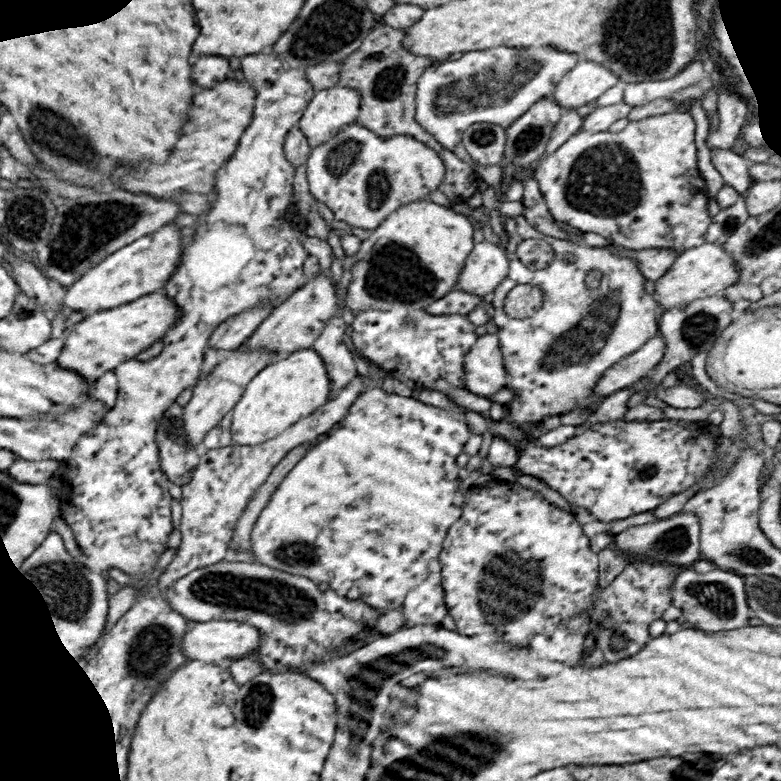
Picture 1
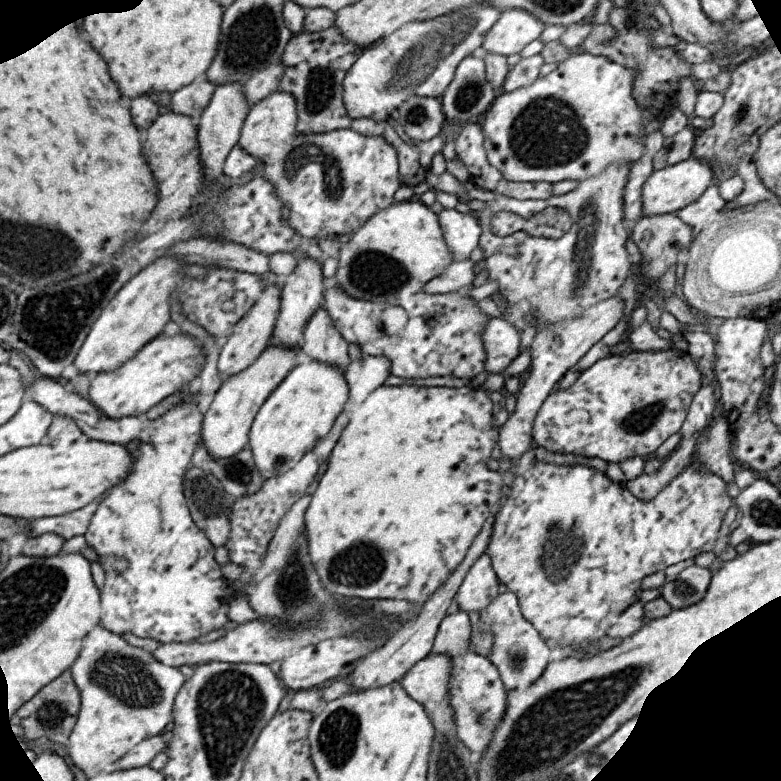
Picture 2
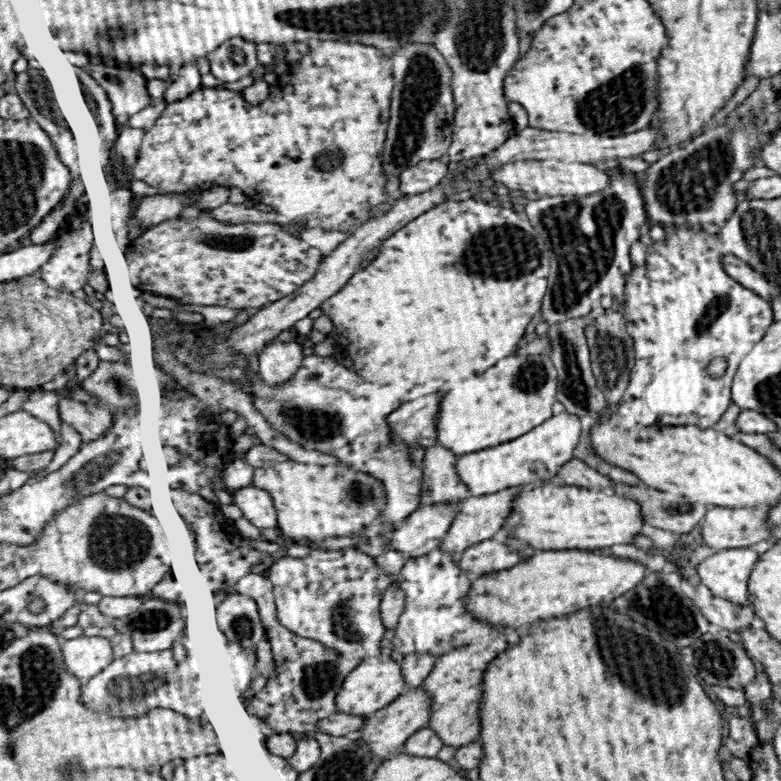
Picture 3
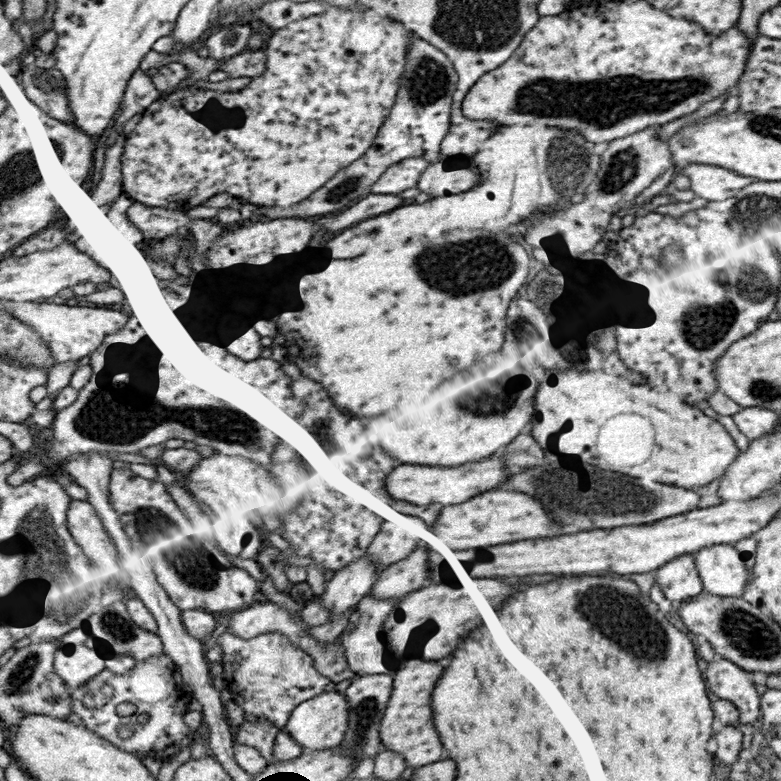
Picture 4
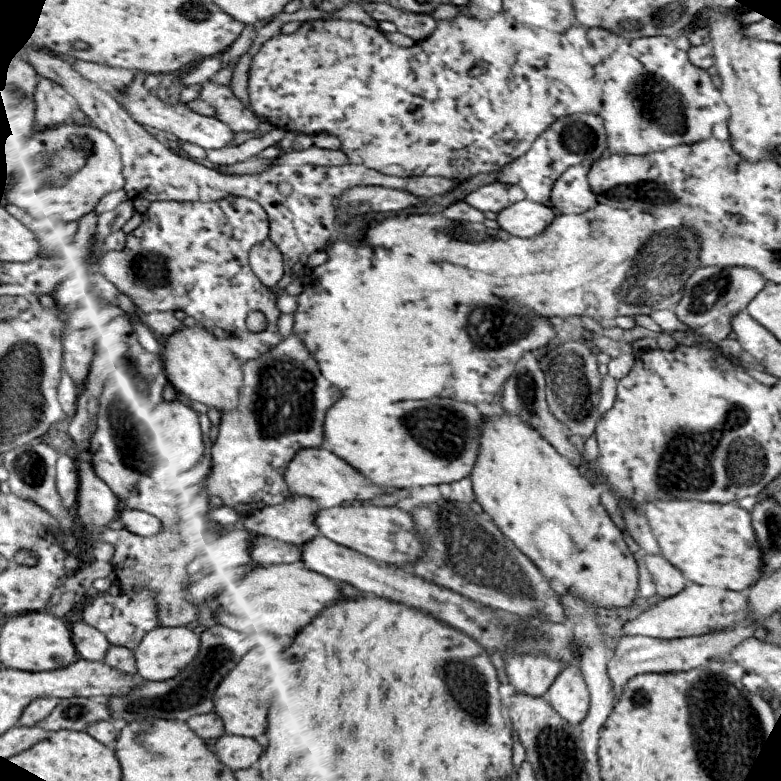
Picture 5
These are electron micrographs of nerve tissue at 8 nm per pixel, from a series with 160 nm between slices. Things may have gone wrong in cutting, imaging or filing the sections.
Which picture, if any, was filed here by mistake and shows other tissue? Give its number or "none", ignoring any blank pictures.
none

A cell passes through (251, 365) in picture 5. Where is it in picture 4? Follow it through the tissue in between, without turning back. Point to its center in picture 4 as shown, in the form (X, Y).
(341, 513)

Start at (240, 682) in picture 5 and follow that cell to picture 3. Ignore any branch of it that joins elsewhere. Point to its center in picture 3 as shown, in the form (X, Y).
(457, 683)

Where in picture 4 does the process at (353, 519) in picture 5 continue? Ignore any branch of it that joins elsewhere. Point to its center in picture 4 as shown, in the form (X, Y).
(503, 516)

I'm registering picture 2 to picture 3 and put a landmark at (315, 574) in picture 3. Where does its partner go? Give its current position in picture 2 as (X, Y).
(379, 182)

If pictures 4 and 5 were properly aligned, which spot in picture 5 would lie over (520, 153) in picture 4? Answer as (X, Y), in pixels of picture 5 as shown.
(616, 241)

